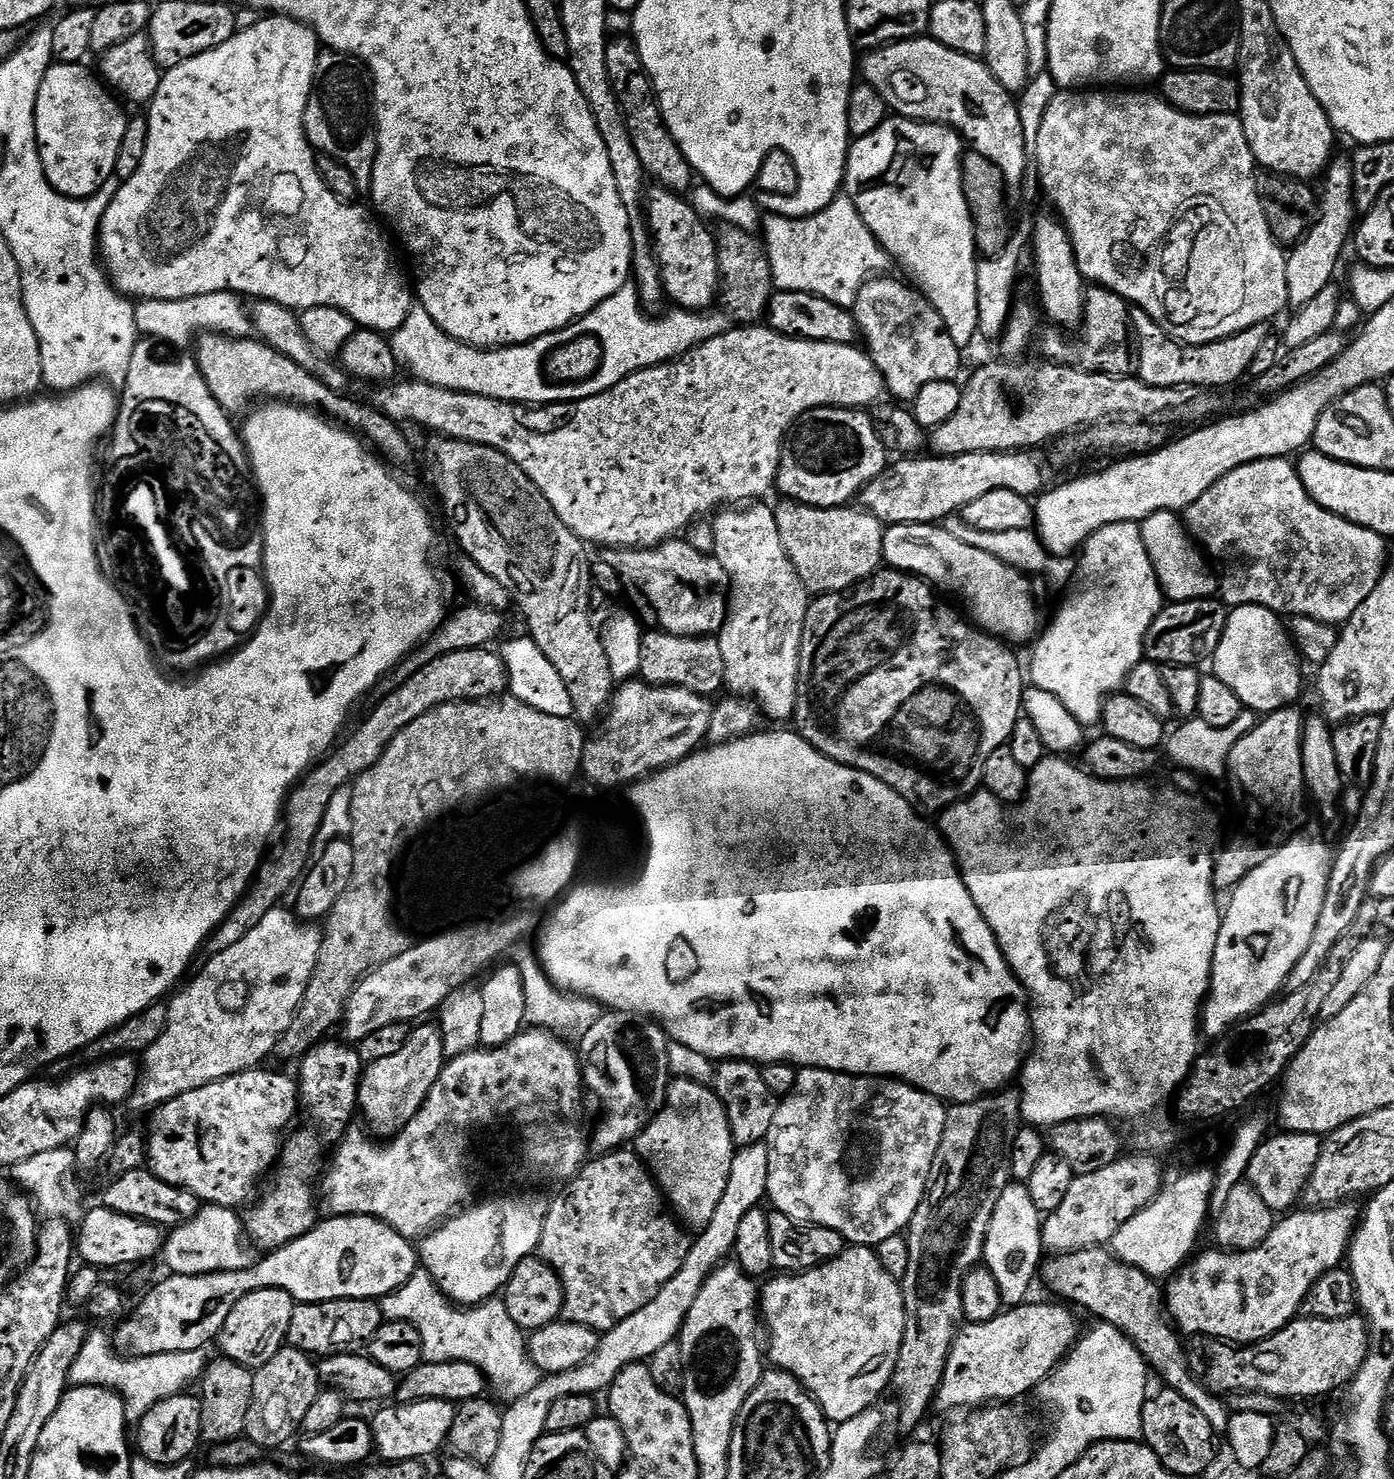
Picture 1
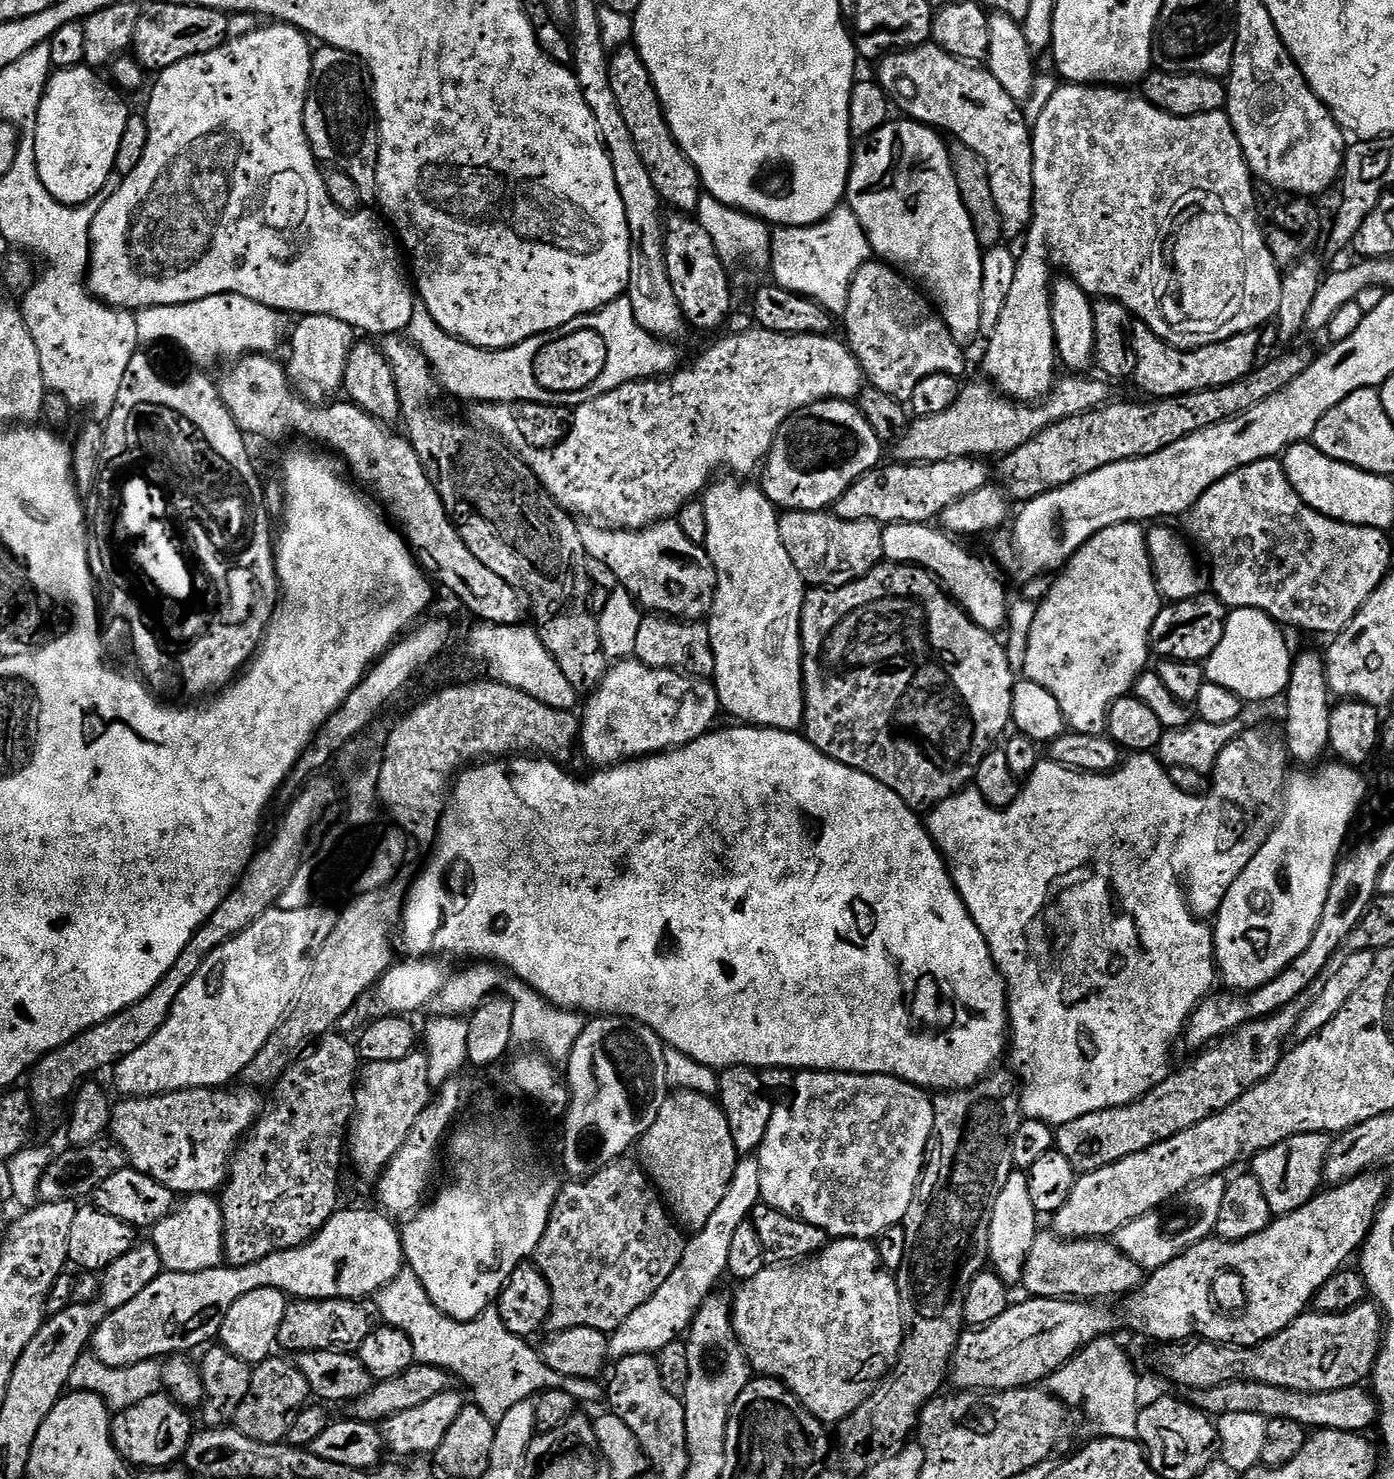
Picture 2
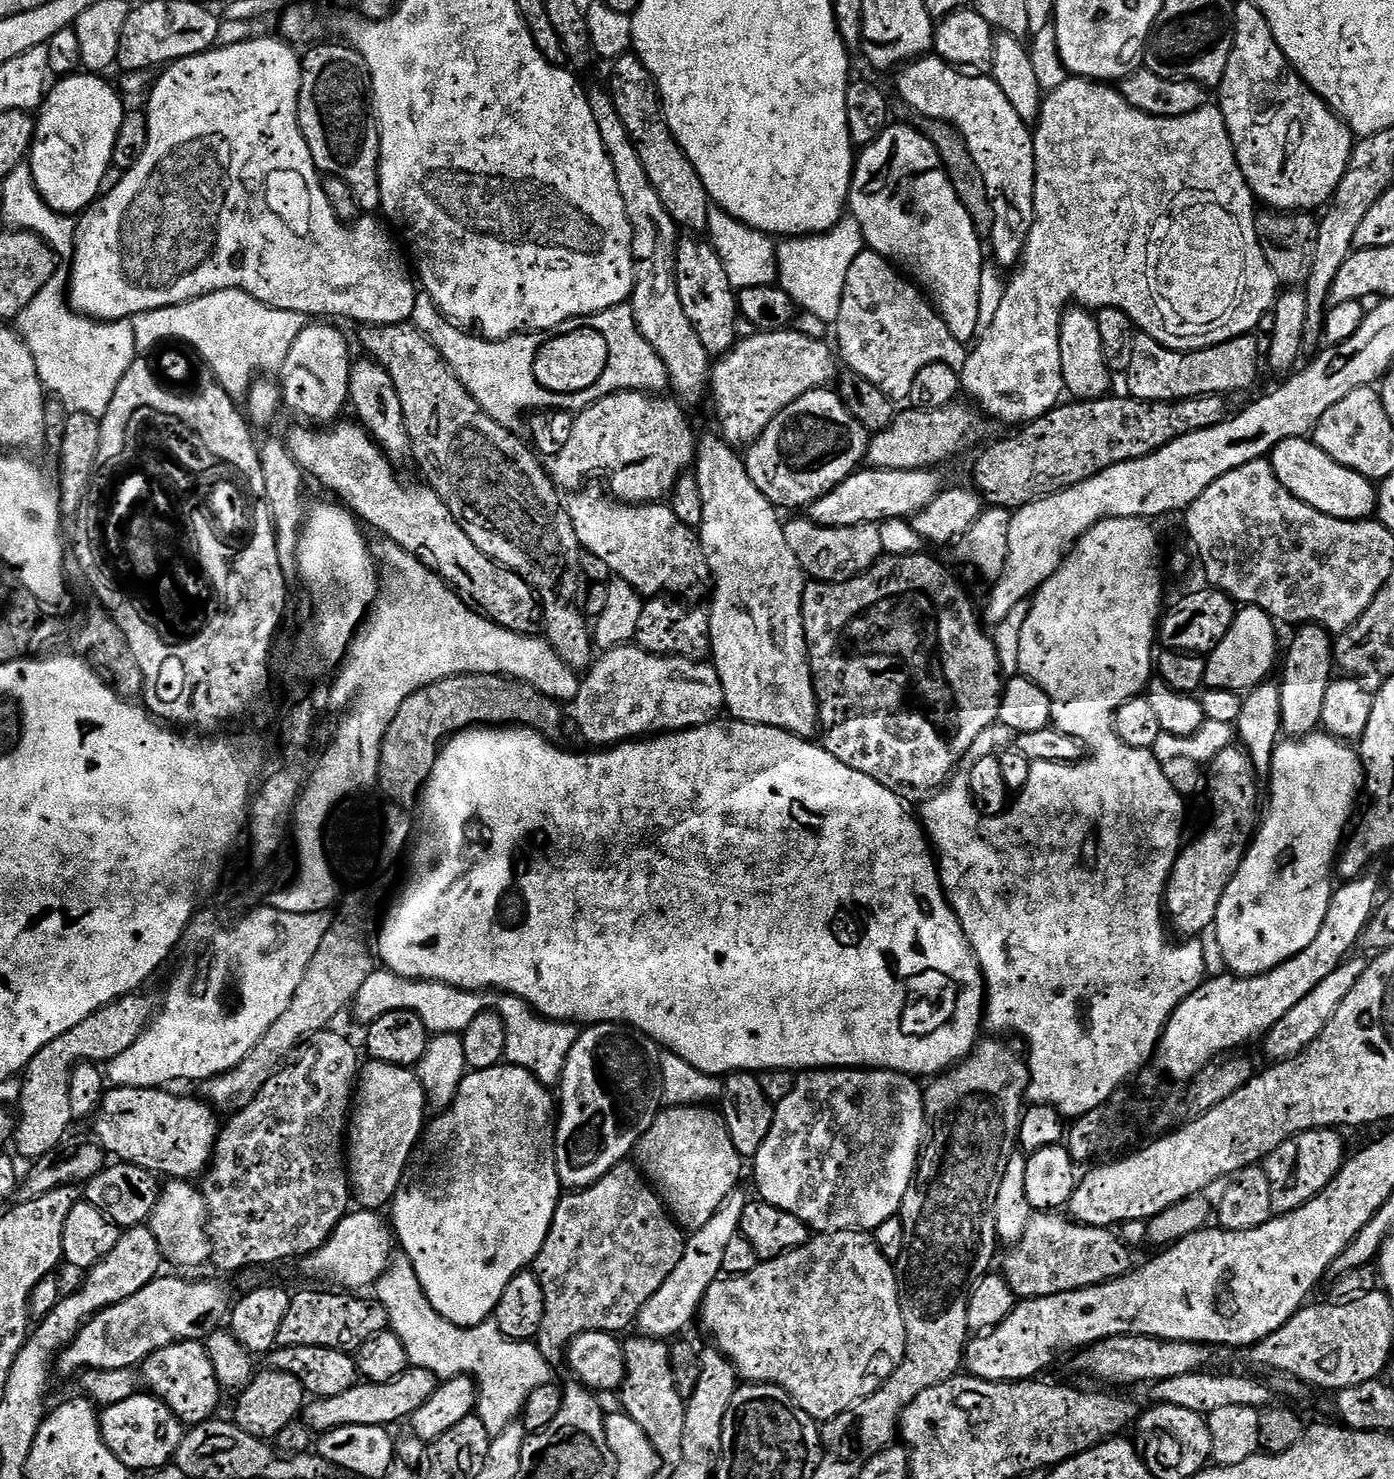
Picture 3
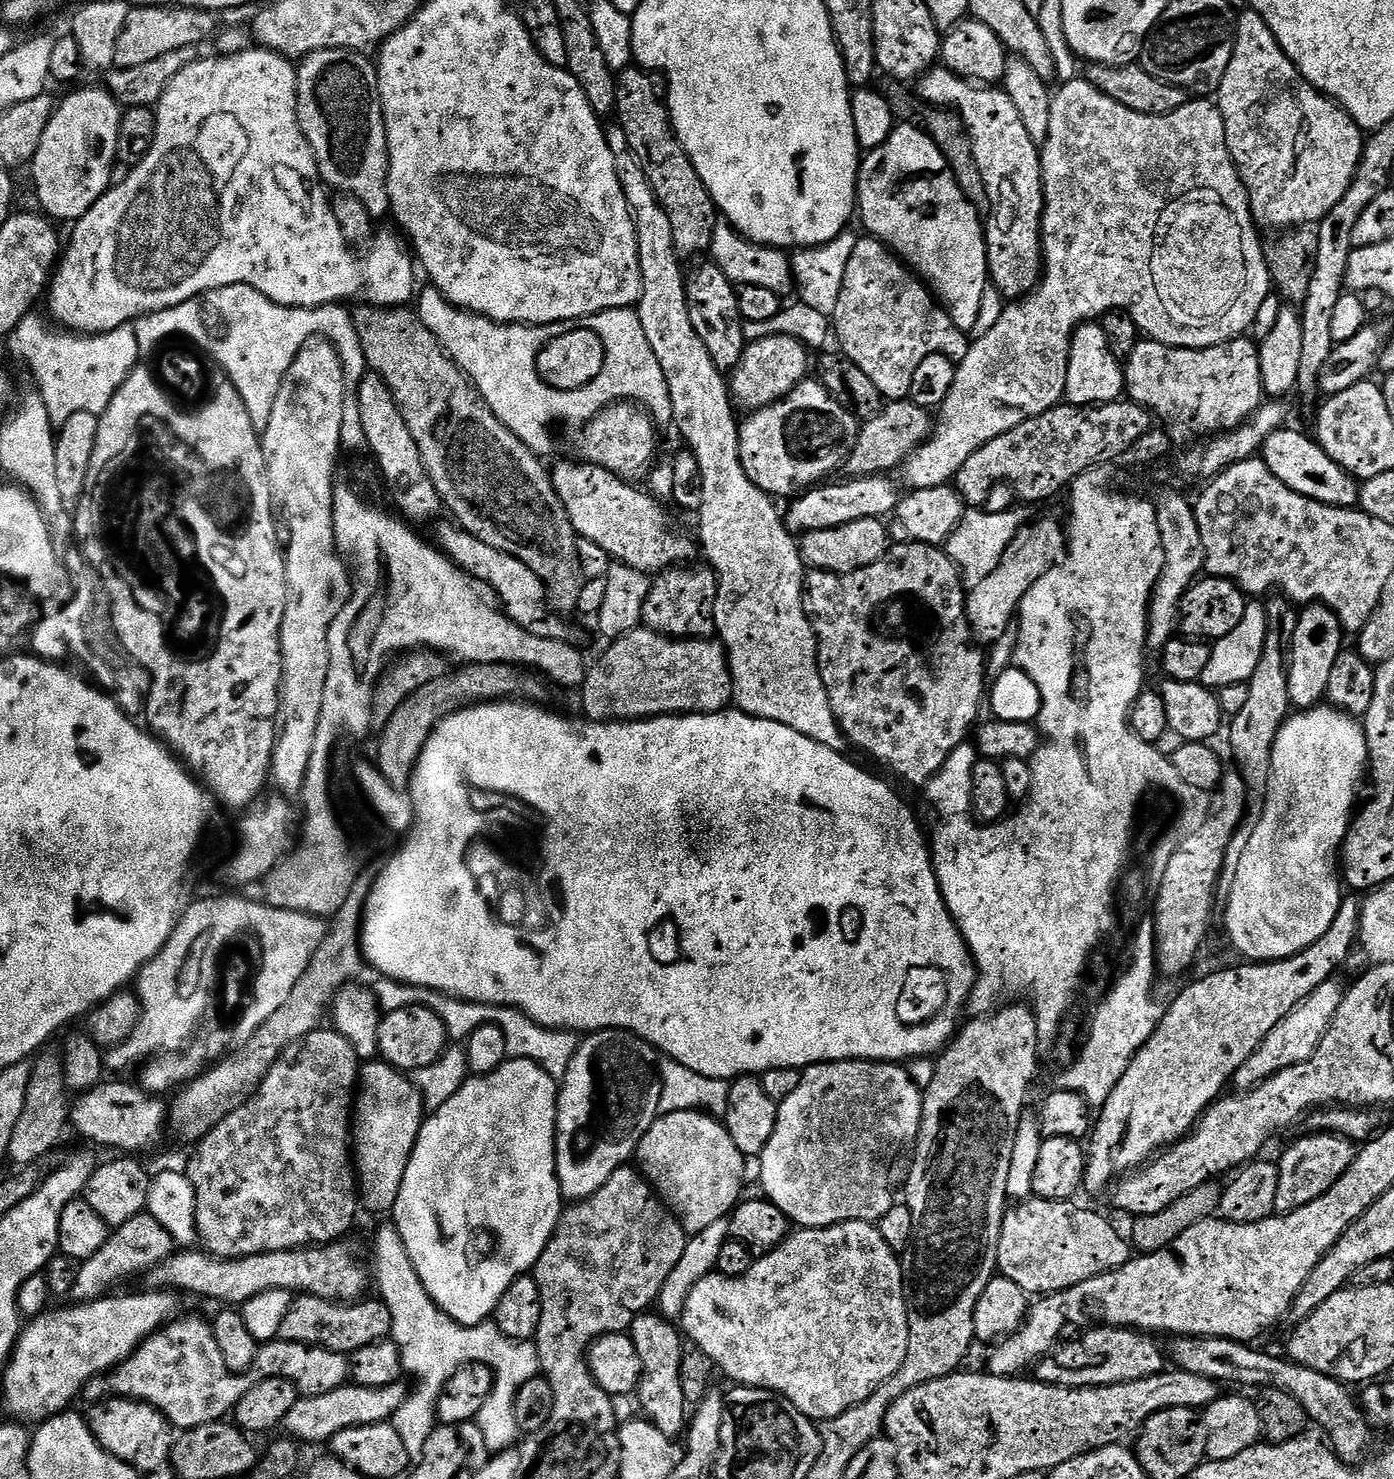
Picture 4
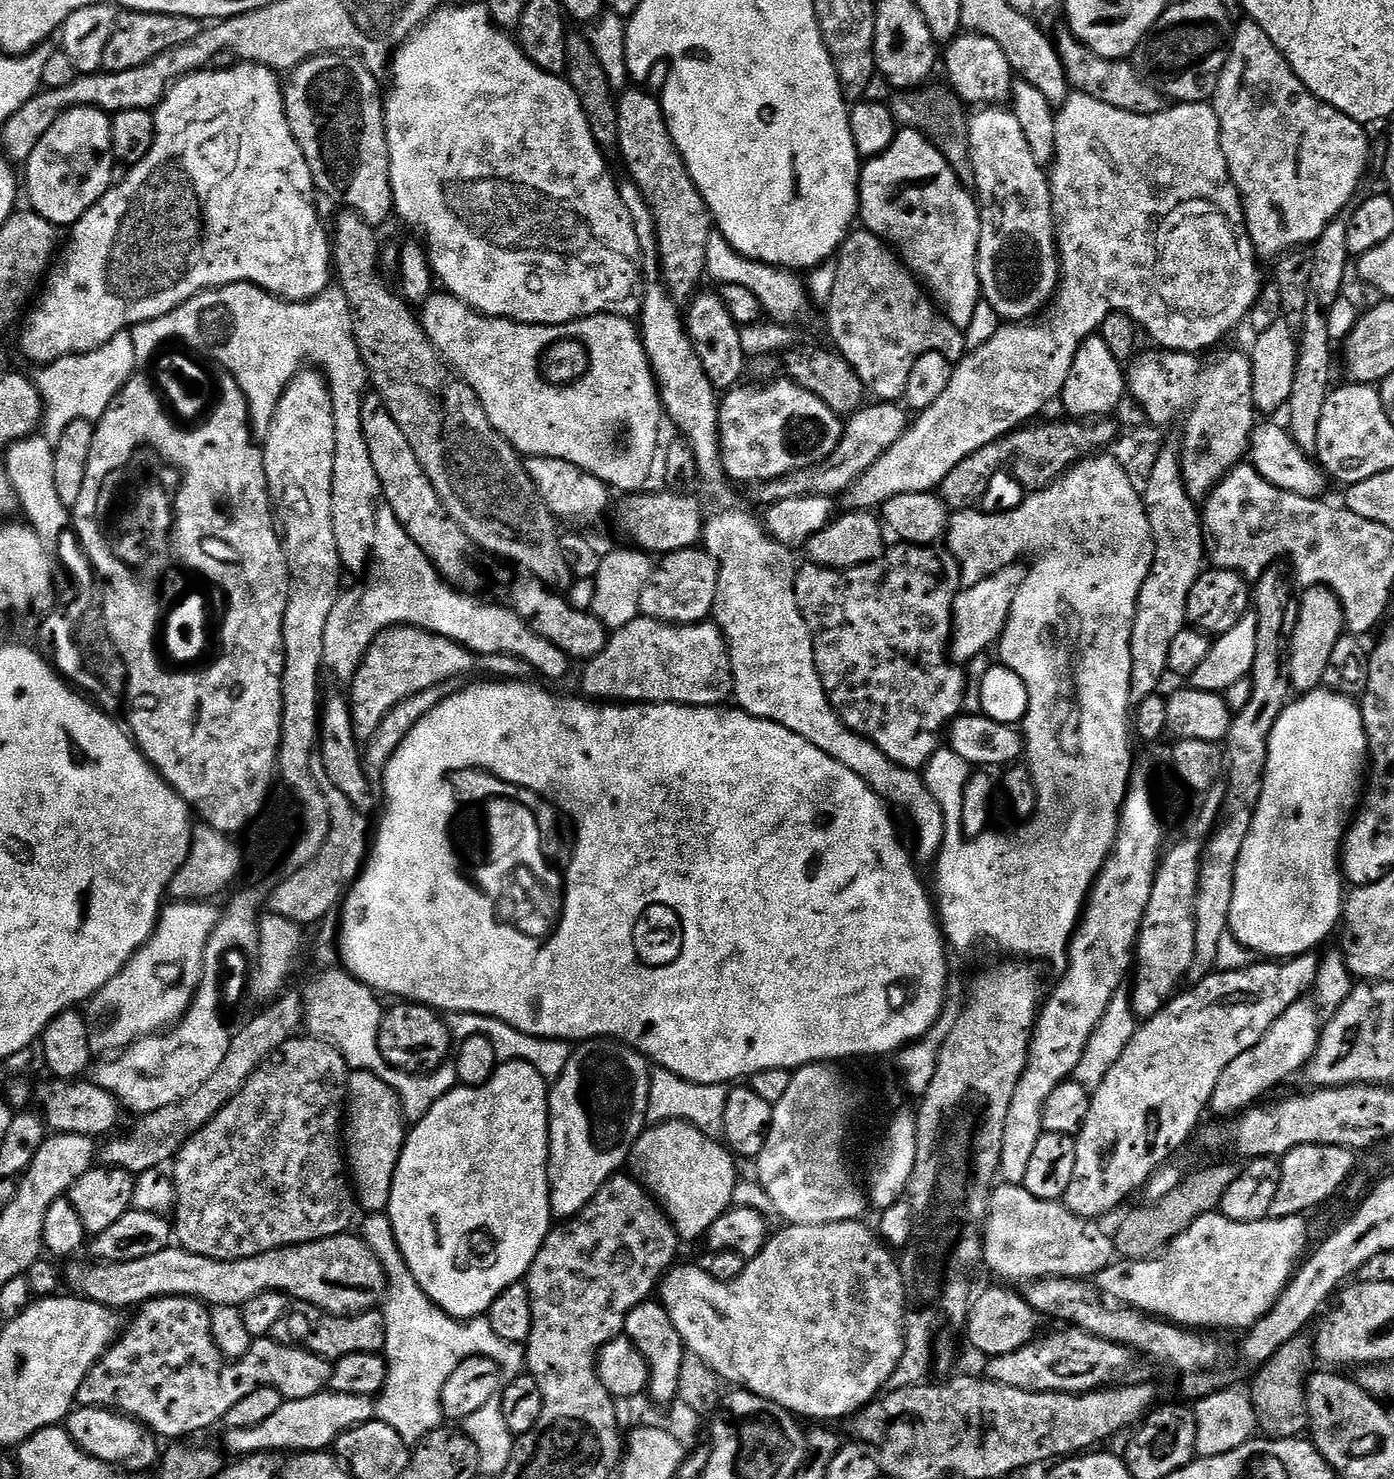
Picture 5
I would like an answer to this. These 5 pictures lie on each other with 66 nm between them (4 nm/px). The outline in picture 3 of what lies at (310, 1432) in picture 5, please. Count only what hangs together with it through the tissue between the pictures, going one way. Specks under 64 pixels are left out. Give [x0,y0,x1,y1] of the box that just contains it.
[302,1366,438,1433]

